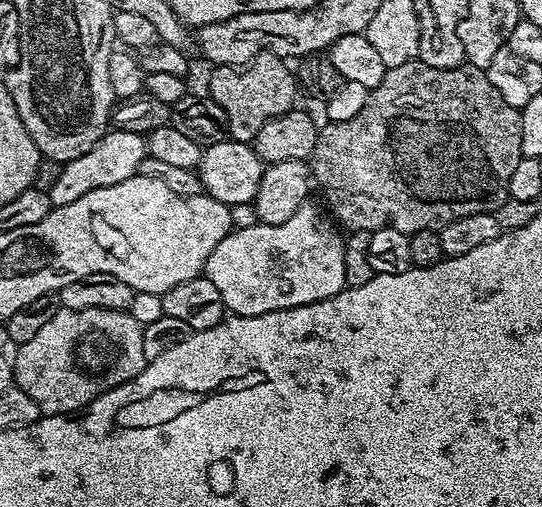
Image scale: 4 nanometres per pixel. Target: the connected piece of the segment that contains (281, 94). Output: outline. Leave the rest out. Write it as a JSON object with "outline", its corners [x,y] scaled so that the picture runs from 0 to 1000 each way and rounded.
{"outline":[[[485,101],[450,132],[399,132],[393,142],[384,156],[382,185],[410,207],[421,233],[421,264],[437,282],[463,284],[491,239],[541,217],[550,158],[541,134],[496,101]]]}

